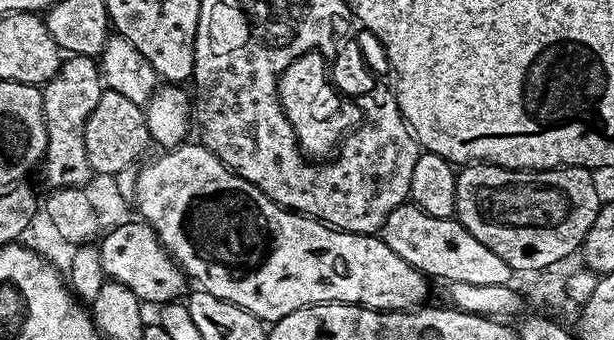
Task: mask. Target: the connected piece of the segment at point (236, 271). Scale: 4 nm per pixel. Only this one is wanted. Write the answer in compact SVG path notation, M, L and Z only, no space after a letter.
M184 141L178 147L172 147L159 154L163 155L157 156L147 168L143 167L138 172L133 203L139 206L139 211L143 214L140 215L142 222L149 224L155 230L157 237L163 242L164 249L178 263L188 280L195 282L196 279L199 282L196 284L202 290L213 293L213 297L221 297L225 301L253 313L258 319L262 319L268 324L276 323L278 319L297 309L305 309L309 305L318 303L352 303L374 311L409 311L426 300L423 298L427 295L428 276L413 265L409 265L409 261L405 261L405 257L397 257L397 253L393 253L393 249L389 249L389 245L385 245L385 241L378 234L358 235L352 231L338 231L336 227L328 227L326 223L313 219L310 215L300 215L297 211L289 211L286 207L277 205L277 201L265 197L265 193L261 193L261 189L257 189L257 185L249 185L249 181L245 181L245 177L237 177L237 173L230 171L210 149L198 141Z

